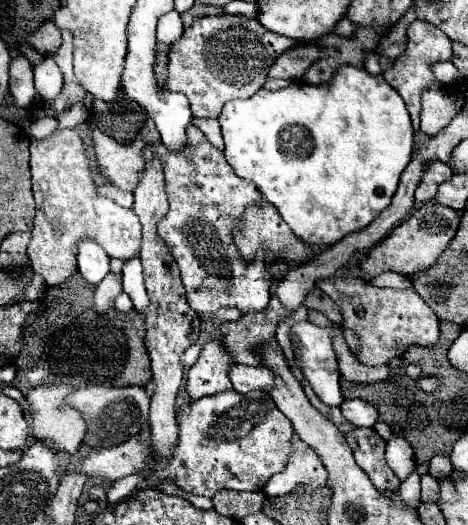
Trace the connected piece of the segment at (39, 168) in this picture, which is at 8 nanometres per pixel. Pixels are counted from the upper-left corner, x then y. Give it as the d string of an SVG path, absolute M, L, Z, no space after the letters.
M56 129L46 139L30 137L30 171L36 199L36 215L28 259L32 269L44 277L48 287L66 283L76 267L76 249L82 239L94 239L110 259L128 263L138 257L141 246L141 224L132 209L124 209L112 199L98 193L94 183L86 145L74 129Z

